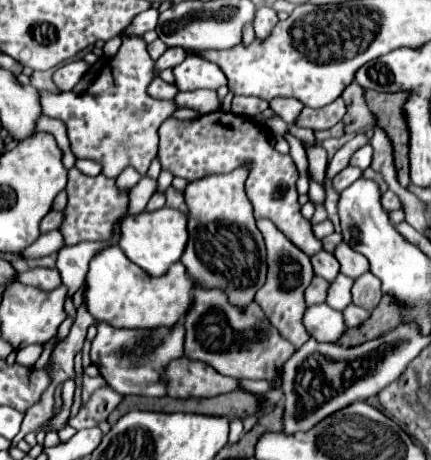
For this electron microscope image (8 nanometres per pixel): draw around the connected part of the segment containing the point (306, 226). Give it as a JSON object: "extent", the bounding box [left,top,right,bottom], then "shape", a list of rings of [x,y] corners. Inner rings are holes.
{"extent":[158,111,324,257],"shape":[[[228,111],[206,113],[190,121],[170,117],[160,127],[158,161],[164,171],[170,171],[174,177],[182,177],[186,181],[204,179],[208,175],[224,175],[234,171],[240,163],[252,161],[252,171],[246,179],[246,195],[254,207],[254,217],[272,219],[274,225],[310,257],[324,249],[322,241],[312,233],[312,223],[300,215],[296,191],[296,181],[300,175],[292,157],[278,153],[272,147],[268,129],[258,121]]]}

